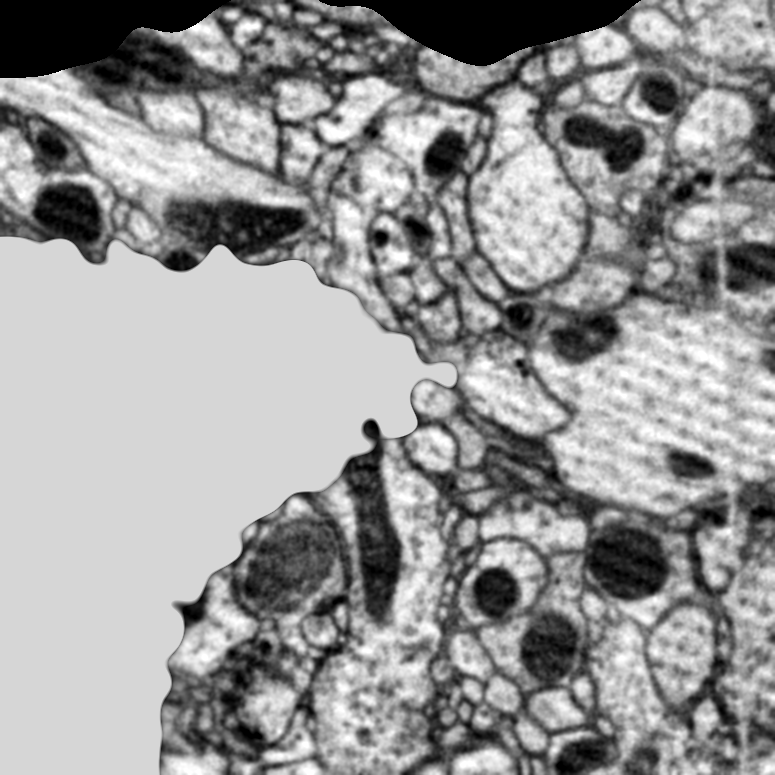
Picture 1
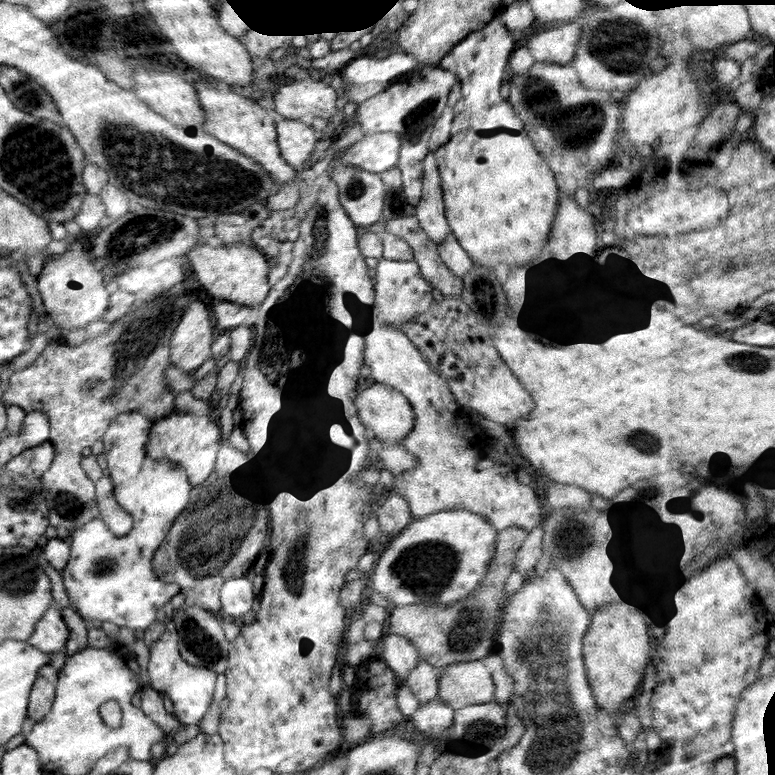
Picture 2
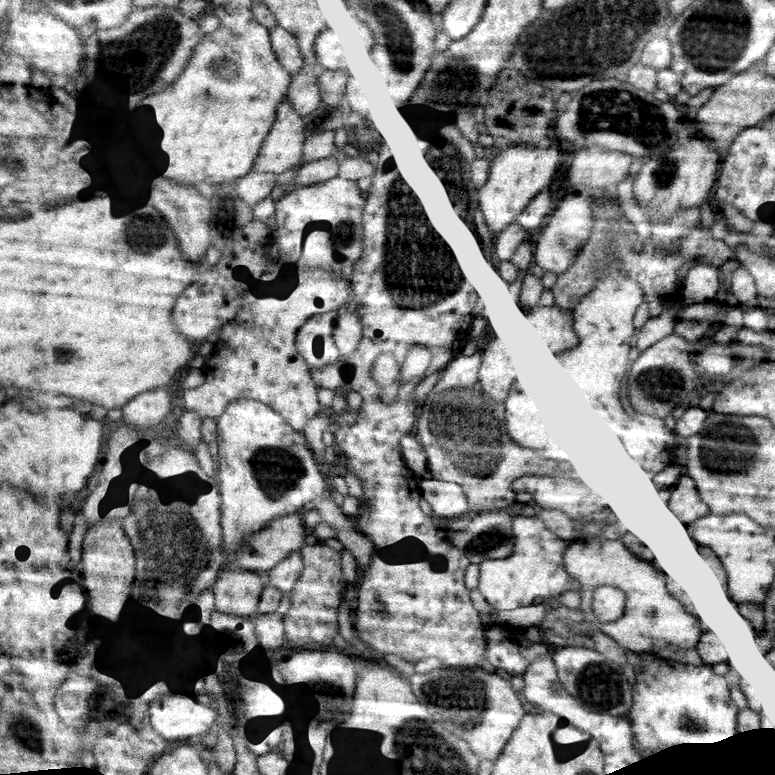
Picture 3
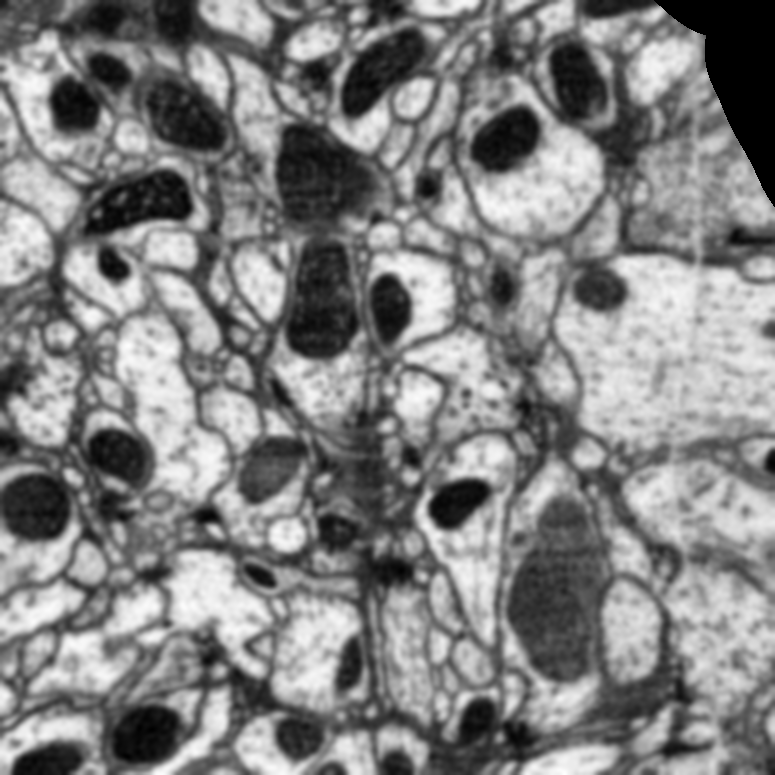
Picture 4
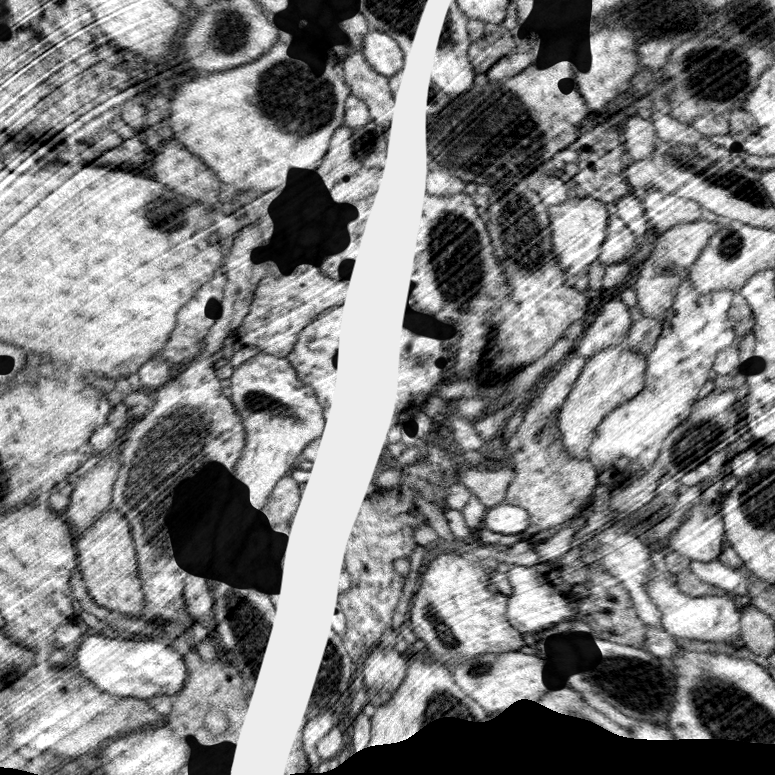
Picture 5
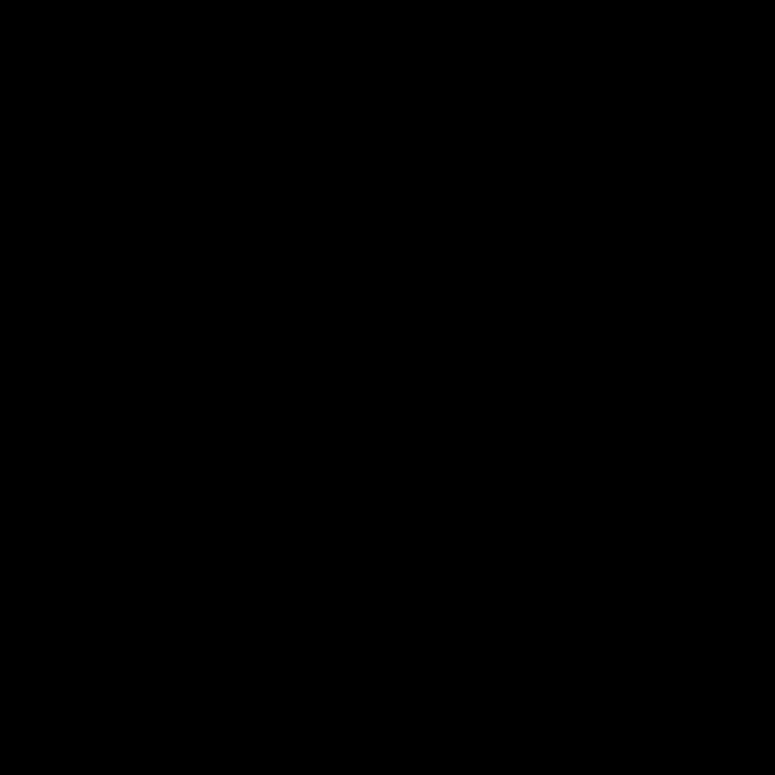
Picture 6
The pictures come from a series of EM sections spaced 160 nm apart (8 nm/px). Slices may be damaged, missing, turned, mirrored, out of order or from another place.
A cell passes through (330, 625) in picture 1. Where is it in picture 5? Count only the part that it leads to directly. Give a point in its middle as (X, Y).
(506, 520)

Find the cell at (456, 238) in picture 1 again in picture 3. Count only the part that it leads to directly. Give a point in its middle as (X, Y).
(285, 148)

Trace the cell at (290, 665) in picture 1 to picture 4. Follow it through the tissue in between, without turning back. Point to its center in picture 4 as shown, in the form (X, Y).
(204, 594)

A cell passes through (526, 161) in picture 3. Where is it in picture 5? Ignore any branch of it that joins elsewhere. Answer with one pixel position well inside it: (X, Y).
(579, 227)

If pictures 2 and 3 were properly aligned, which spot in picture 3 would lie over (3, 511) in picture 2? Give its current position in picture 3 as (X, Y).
(733, 380)

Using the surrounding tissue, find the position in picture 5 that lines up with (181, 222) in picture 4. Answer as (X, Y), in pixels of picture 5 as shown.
(662, 176)

